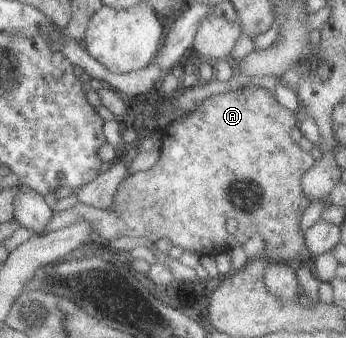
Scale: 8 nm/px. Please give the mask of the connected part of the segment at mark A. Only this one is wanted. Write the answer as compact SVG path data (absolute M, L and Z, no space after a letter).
M259 82L247 84L243 90L235 89L229 92L208 96L205 100L197 104L194 109L188 110L187 113L173 119L162 128L160 152L155 164L153 164L151 168L143 170L143 172L139 171L135 172L135 174L127 174L127 176L119 182L119 186L117 186L114 196L111 198L111 206L109 206L109 209L101 210L78 203L75 204L75 206L71 206L71 208L67 208L67 210L52 212L51 218L47 220L47 226L45 226L45 228L47 228L47 231L59 230L64 226L69 226L69 224L77 222L79 218L79 220L85 220L87 224L91 224L91 230L95 231L101 241L103 240L104 242L112 241L121 236L128 236L131 238L143 236L146 238L148 244L153 244L156 240L159 240L159 238L167 238L172 246L179 246L183 250L188 250L190 253L196 253L198 256L210 255L211 253L223 253L233 247L242 245L250 236L253 236L253 234L259 234L264 242L261 257L264 257L267 262L285 263L292 268L303 263L306 264L311 254L308 252L305 244L303 244L304 232L301 232L301 228L299 228L299 220L303 211L306 210L307 206L310 204L310 201L303 196L299 184L301 184L302 174L313 166L314 159L310 153L301 151L297 143L294 143L290 139L290 130L295 126L297 126L297 124L294 112L287 110L287 108L283 108L283 106L281 106Z

